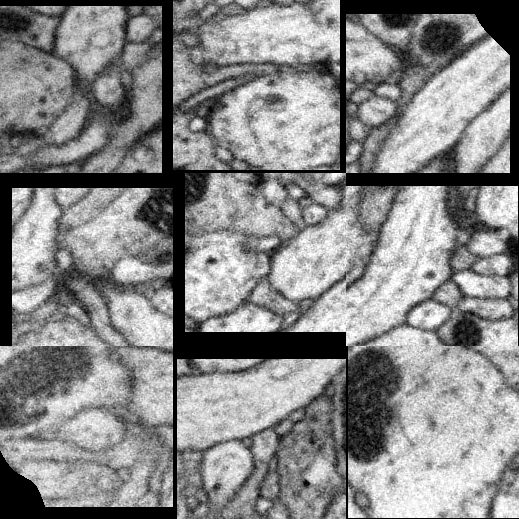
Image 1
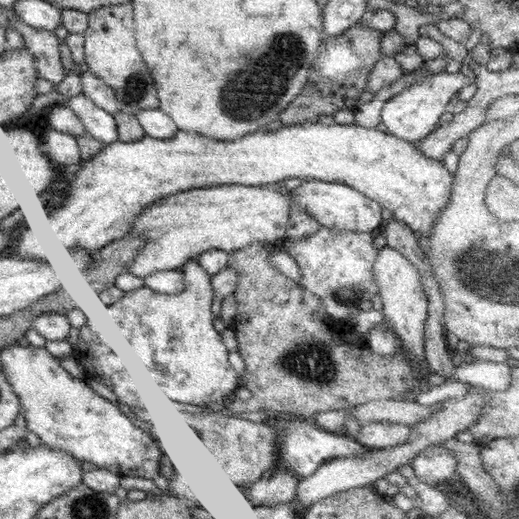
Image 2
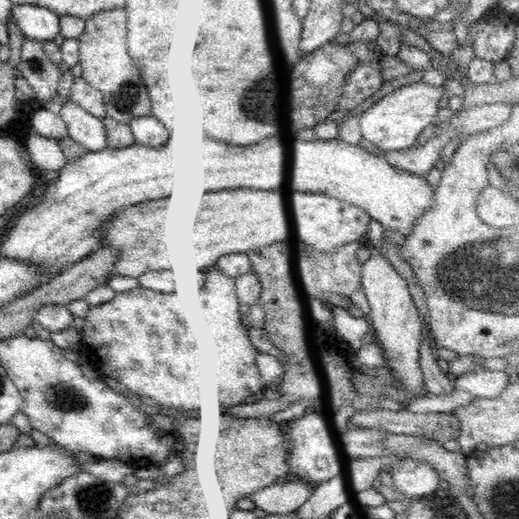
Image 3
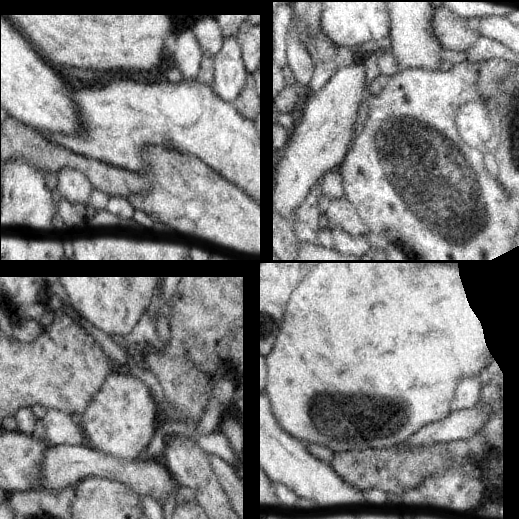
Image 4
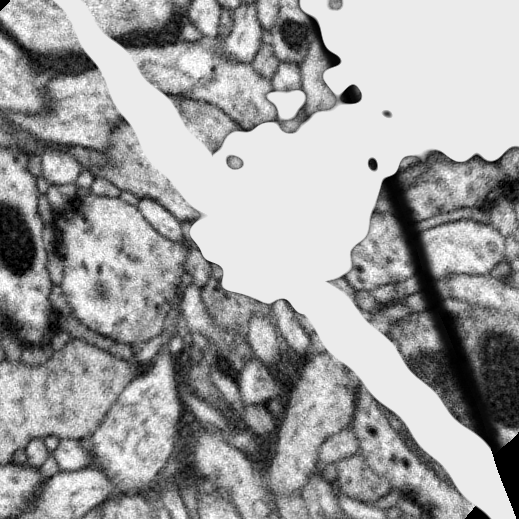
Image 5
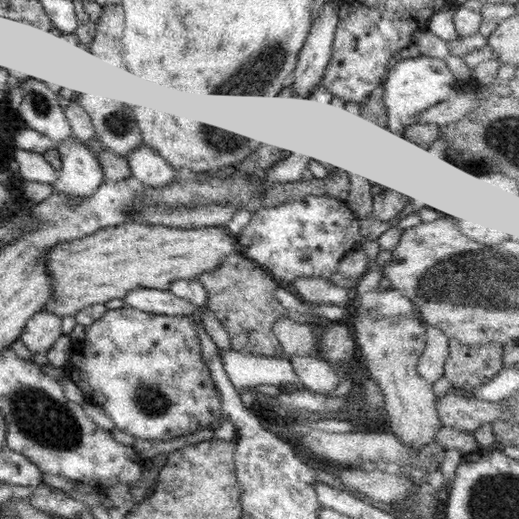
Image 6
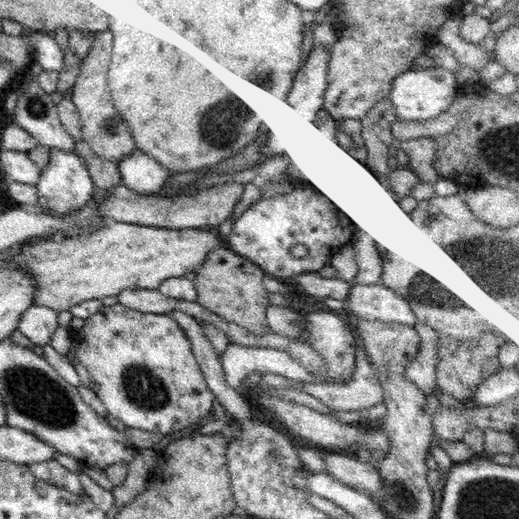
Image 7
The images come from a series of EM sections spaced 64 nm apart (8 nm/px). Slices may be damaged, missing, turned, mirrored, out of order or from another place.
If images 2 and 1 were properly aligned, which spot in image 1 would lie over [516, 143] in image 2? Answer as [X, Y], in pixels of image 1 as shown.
[119, 479]

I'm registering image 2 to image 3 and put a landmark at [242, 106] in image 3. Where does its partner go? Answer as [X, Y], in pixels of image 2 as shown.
[219, 105]

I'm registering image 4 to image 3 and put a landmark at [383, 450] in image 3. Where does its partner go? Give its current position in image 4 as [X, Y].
[197, 489]

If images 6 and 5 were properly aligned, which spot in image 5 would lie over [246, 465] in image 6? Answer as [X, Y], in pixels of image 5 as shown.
[126, 400]

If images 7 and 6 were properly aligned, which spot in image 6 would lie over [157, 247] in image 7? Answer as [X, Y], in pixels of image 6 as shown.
[165, 248]

